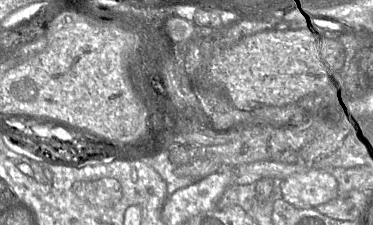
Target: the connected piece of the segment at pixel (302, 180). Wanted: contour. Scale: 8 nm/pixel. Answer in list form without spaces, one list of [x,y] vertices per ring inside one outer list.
[[[307,169],[279,182],[281,198],[298,209],[311,209],[338,196],[337,182],[321,169]]]

